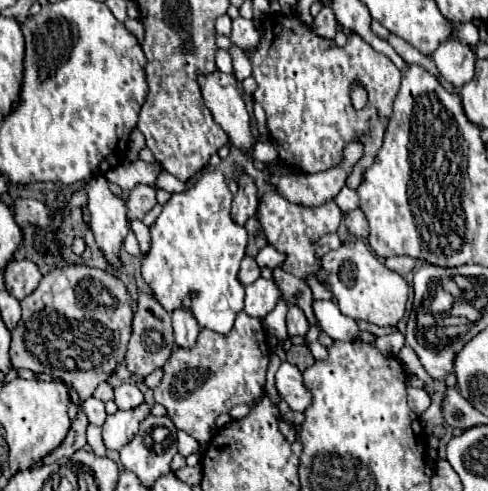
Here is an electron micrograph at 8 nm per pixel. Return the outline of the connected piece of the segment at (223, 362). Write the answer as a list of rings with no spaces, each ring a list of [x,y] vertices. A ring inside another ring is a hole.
[[[246,312],[236,316],[236,322],[228,334],[218,334],[202,328],[192,348],[174,348],[170,360],[164,366],[164,378],[154,390],[154,400],[166,406],[178,430],[188,432],[198,442],[212,438],[216,416],[230,412],[238,404],[252,404],[264,392],[266,370],[270,362],[268,334],[260,318],[252,318]]]

